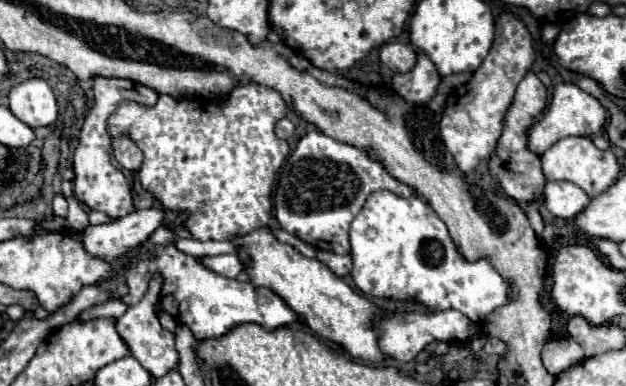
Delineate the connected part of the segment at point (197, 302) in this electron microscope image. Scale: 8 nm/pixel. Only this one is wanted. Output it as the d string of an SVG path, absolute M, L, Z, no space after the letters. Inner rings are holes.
M174 246L156 248L154 260L140 260L136 266L130 266L124 276L128 284L128 294L122 298L128 306L138 304L142 296L148 292L148 278L152 272L160 272L164 276L164 286L160 292L160 308L168 312L174 320L186 324L196 340L218 338L226 334L232 326L242 322L260 324L264 330L276 330L280 326L290 326L298 322L298 314L272 290L254 288L250 282L230 280L220 276L208 268L204 268L196 258L180 254ZM264 300L270 300L264 304Z

